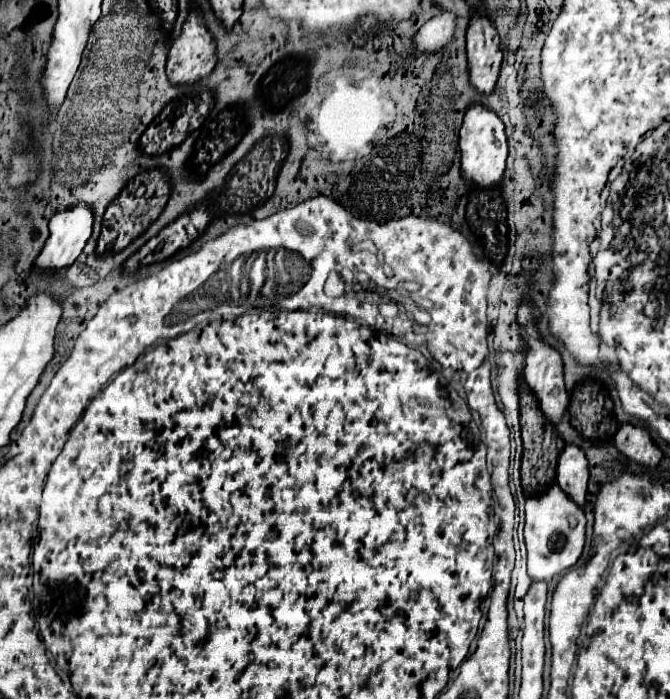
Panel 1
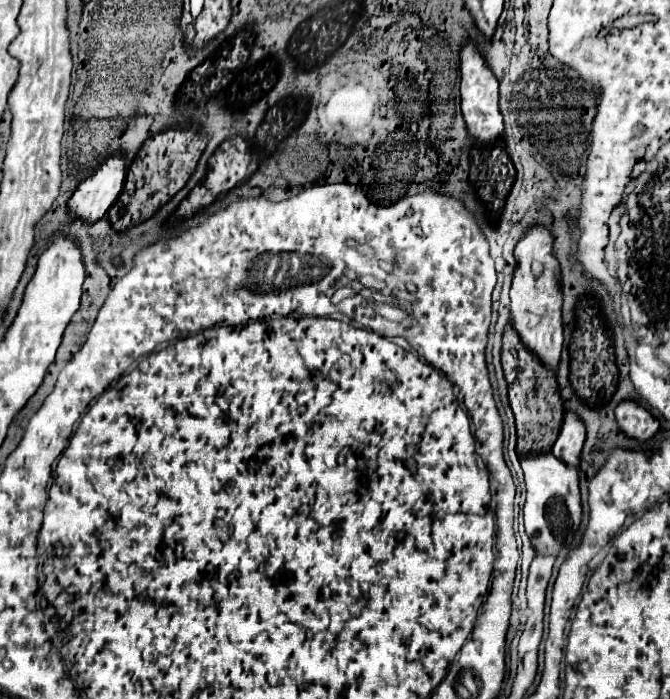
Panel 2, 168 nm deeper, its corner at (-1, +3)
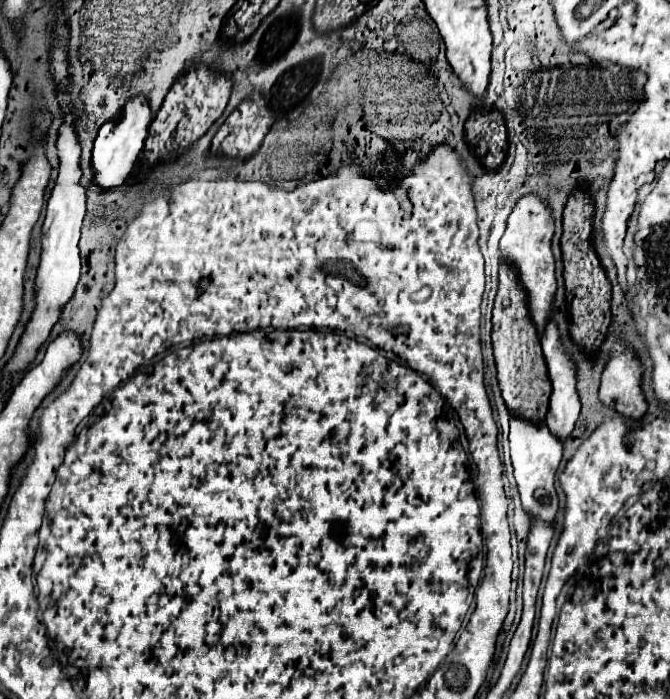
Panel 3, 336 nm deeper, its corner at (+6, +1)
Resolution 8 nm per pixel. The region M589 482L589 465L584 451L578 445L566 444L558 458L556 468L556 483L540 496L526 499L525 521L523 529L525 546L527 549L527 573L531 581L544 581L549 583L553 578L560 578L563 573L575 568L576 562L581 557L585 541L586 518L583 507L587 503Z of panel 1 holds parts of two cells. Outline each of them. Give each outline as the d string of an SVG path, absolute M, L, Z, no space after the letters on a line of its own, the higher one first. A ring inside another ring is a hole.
M566 444L558 458L556 483L576 505L587 503L589 465L578 445Z
M552 484L540 496L526 499L526 525L523 529L527 549L527 573L531 581L549 583L575 568L585 541L586 518L583 507L576 505L558 484Z

